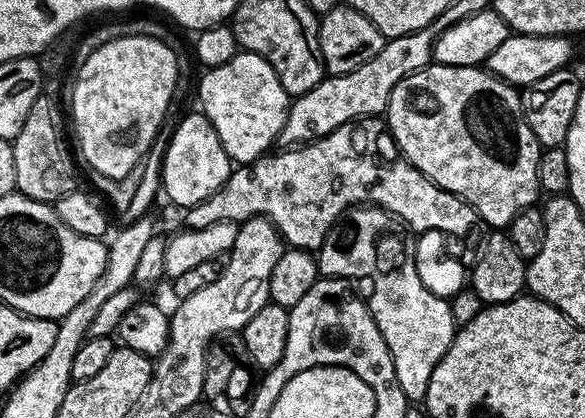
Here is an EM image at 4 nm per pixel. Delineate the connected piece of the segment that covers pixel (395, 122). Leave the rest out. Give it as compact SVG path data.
M429 64L423 70L416 70L413 74L407 74L392 89L386 111L386 126L390 134L392 130L392 138L396 141L397 148L404 153L401 155L415 170L422 171L441 190L456 194L463 202L470 204L476 209L476 217L483 225L485 222L486 225L492 226L488 228L507 228L514 220L514 216L518 216L518 212L522 212L528 206L537 205L538 199L536 197L541 197L542 194L540 181L538 180L538 160L542 147L540 141L534 136L534 132L530 132L530 124L526 124L520 95L521 91L517 87L511 86L510 83L504 82L501 78L496 78L493 74L489 74L487 69L478 66L437 66Z

